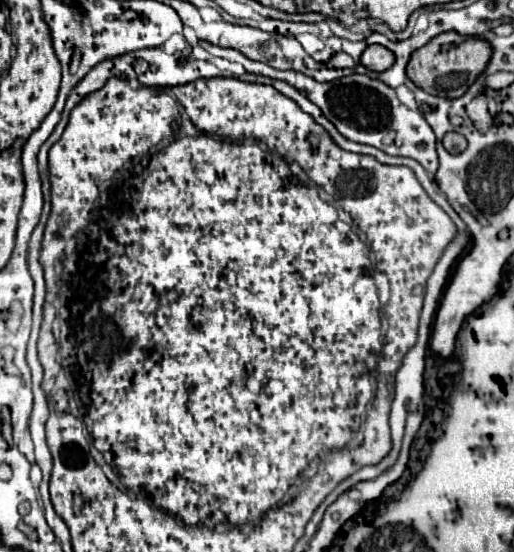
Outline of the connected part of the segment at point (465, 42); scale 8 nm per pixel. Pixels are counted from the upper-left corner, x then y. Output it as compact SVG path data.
M449 31L445 35L437 35L425 47L421 47L411 55L411 61L407 65L407 75L417 87L421 87L431 95L457 99L465 95L465 91L487 69L491 55L493 55L493 49L489 41L481 37L463 37L457 31Z

